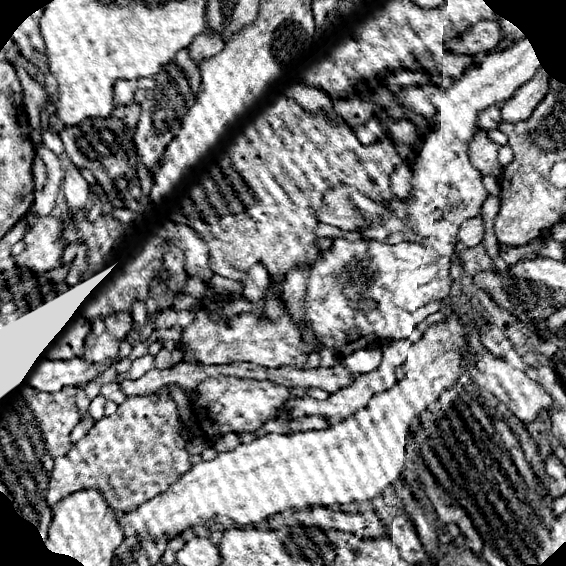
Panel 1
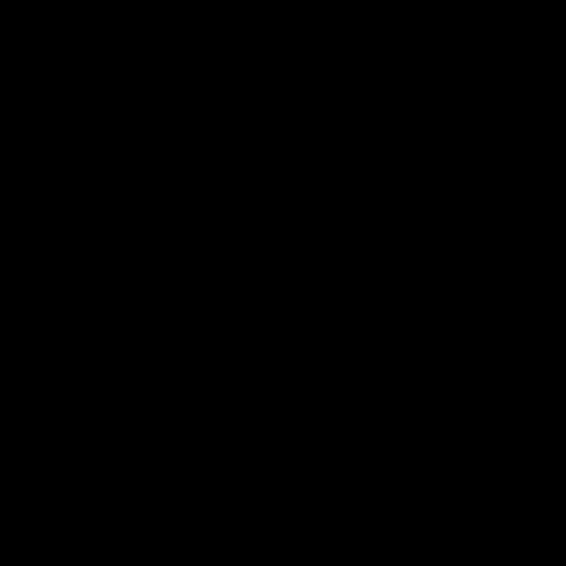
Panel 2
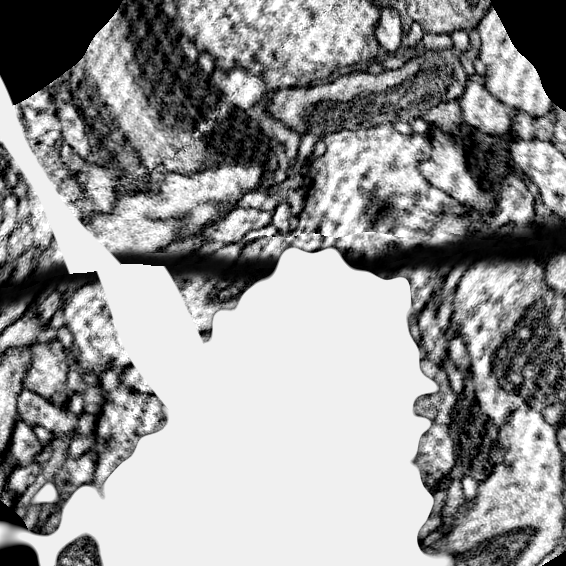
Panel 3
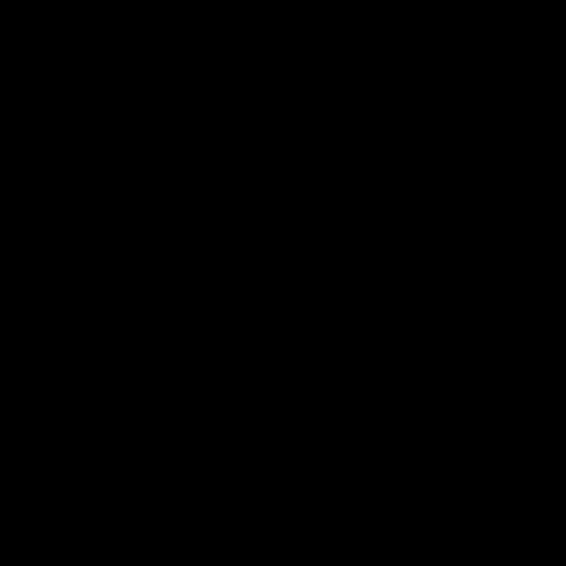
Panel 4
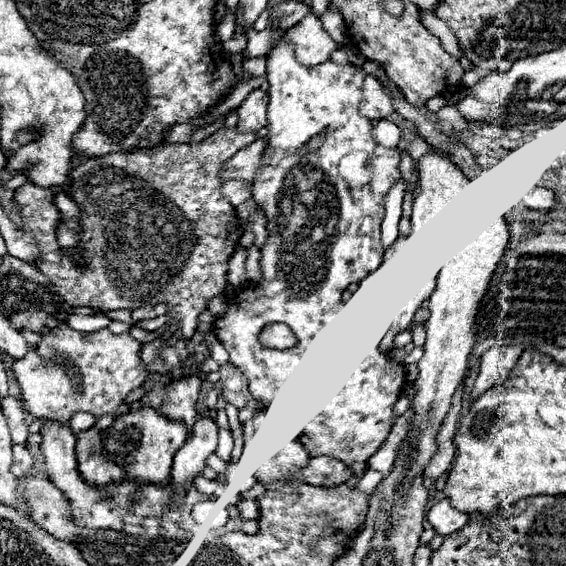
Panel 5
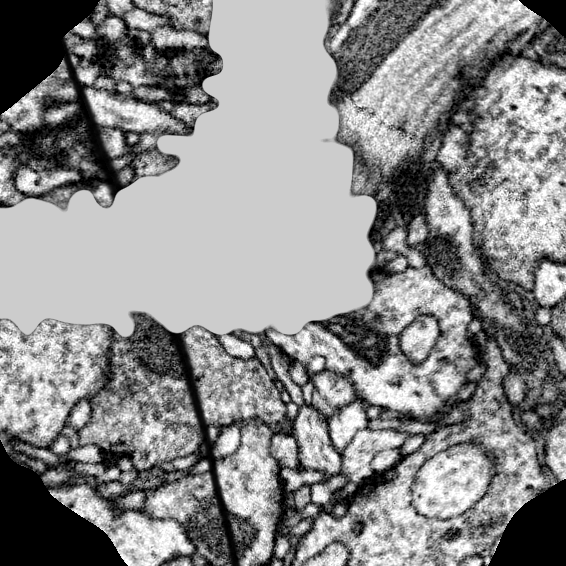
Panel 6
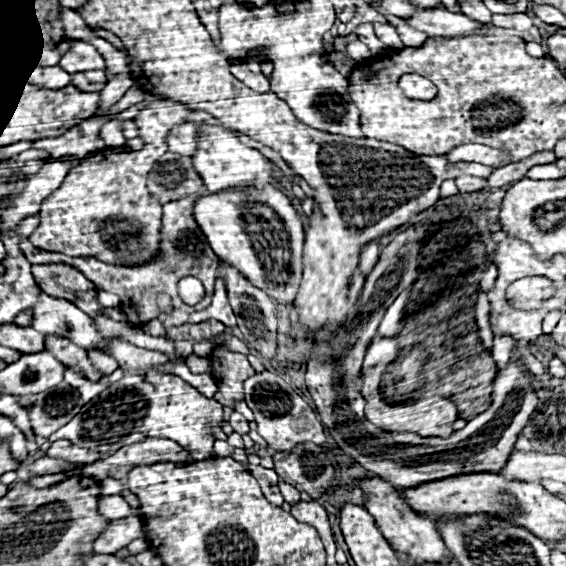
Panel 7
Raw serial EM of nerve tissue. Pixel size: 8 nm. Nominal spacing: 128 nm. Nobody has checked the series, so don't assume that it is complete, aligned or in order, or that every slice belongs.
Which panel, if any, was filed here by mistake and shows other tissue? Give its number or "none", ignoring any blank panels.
7

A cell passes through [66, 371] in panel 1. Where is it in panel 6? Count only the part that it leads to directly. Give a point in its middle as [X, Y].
[343, 424]

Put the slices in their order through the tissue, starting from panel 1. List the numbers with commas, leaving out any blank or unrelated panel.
1, 5, 3, 6

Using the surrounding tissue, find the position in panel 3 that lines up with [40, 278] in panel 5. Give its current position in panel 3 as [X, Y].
[452, 430]

